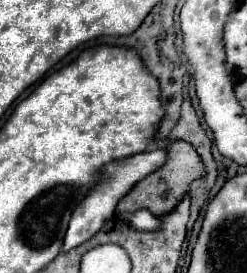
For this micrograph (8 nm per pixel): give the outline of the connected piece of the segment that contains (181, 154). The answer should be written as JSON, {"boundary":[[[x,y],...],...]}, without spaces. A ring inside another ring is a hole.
{"boundary":[[[172,141],[166,147],[166,163],[164,163],[164,167],[160,167],[160,171],[154,171],[152,175],[148,175],[140,183],[136,183],[134,189],[126,197],[122,197],[122,201],[118,203],[116,211],[118,213],[124,213],[124,211],[148,209],[156,217],[166,215],[166,213],[170,213],[180,203],[180,199],[188,191],[190,183],[194,179],[202,177],[202,175],[204,175],[204,167],[202,167],[202,161],[196,155],[194,147],[190,143],[184,143],[184,141]]]}

